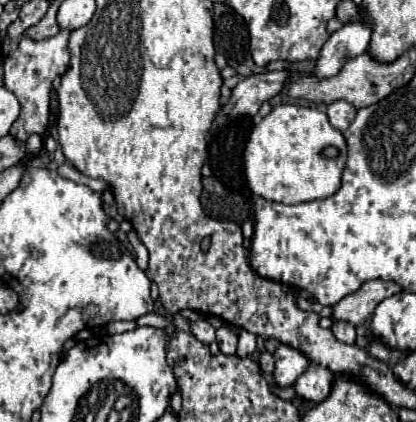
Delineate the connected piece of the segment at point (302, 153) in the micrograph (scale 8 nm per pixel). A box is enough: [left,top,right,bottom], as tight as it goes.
[245,104,347,204]

